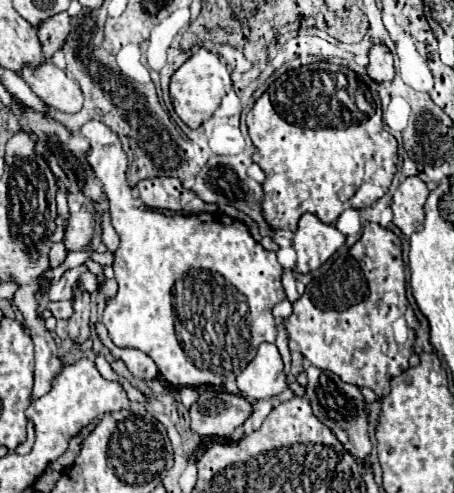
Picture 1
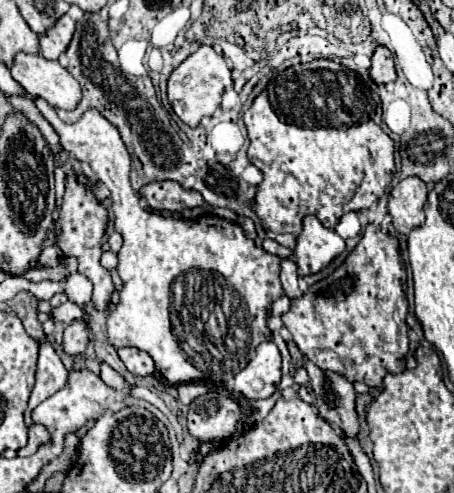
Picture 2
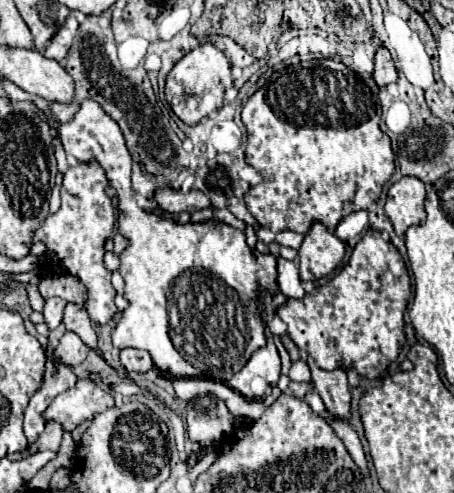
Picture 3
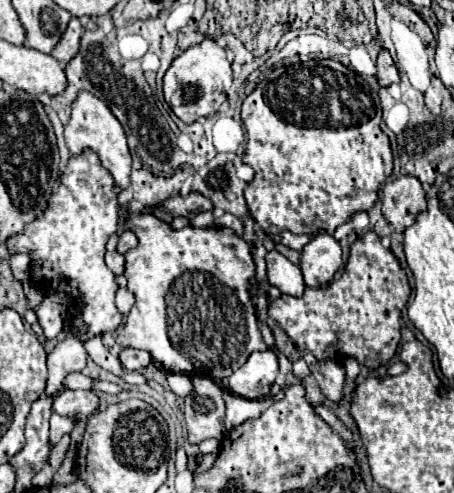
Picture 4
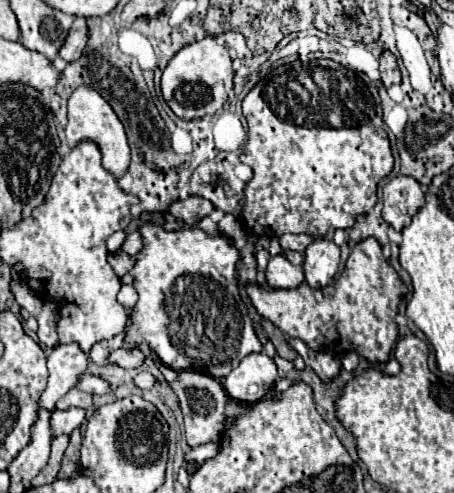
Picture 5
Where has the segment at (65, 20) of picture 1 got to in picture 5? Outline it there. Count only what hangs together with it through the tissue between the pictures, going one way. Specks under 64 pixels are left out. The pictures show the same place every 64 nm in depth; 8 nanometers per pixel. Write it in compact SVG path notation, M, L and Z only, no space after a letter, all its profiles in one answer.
M76 18L72 22L72 28L58 52L58 56L66 62L72 62L72 60L78 60L84 52L84 46L86 46L86 38L88 38L88 26L86 26L86 20L84 18Z

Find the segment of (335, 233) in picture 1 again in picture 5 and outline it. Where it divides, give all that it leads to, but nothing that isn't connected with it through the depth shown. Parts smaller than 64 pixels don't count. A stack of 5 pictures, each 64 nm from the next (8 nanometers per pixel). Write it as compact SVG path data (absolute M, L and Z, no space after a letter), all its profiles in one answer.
M316 238L304 252L304 276L306 284L312 288L328 286L340 266L340 248L334 240Z

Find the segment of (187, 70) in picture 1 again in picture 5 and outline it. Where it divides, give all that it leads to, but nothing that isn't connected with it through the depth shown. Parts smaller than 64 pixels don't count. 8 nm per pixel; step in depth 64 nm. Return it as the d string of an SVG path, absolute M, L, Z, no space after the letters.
M206 36L200 42L184 46L168 62L162 74L162 94L166 104L180 120L194 120L206 114L216 114L224 106L228 98L226 82L232 82L232 78L234 78L234 70L228 48L224 44L218 44L216 38Z

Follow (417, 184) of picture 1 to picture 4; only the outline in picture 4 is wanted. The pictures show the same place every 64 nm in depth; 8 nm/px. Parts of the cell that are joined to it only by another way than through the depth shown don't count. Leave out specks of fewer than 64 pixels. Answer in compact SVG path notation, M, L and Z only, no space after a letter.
M400 176L384 186L382 214L394 226L396 234L402 234L408 226L412 226L424 208L424 188L414 176Z

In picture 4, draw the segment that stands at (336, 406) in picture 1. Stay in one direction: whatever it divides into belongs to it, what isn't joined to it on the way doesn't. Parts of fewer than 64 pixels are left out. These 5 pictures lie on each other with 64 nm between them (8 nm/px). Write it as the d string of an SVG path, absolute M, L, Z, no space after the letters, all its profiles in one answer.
M304 350L302 358L308 362L310 372L316 378L322 394L332 402L342 402L344 398L342 388L344 388L344 378L346 378L344 366L340 362L320 362L308 350Z

